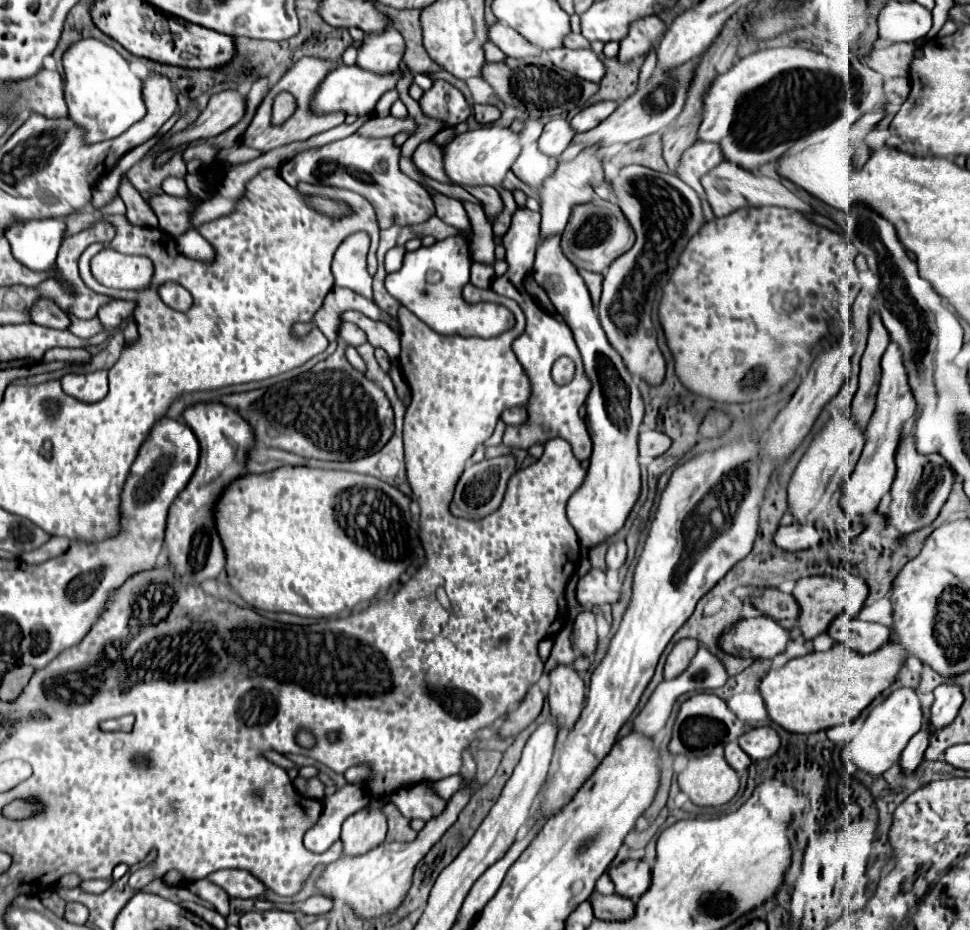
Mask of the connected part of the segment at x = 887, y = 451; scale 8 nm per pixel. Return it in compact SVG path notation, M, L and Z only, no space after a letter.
M890 343L882 357L882 379L880 379L878 393L876 393L876 407L874 407L874 413L872 413L866 433L864 433L864 437L866 437L864 451L860 455L860 461L856 463L856 469L850 473L850 477L844 483L842 507L848 517L870 513L872 509L878 507L884 493L890 491L890 485L896 475L896 463L894 463L896 449L902 439L904 423L914 415L914 409L916 409L916 403L914 403L914 397L908 387L900 349L896 343Z

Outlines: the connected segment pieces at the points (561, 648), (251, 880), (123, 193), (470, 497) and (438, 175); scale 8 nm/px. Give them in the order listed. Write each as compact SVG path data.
M564 627L556 639L554 639L554 647L552 647L552 653L550 653L550 659L546 661L546 673L554 667L554 665L560 665L560 663L572 663L576 659L576 653L572 649L572 643L570 643L570 633L572 633L572 627Z
M214 871L208 879L222 887L230 897L258 899L266 891L266 887L248 871Z
M122 179L122 185L118 189L118 195L122 197L122 201L126 203L126 219L132 223L132 225L140 225L140 227L158 227L158 221L156 221L156 215L152 213L150 205L140 197L140 193L126 181Z
M506 455L506 457L496 457L496 459L484 459L480 463L472 463L464 469L464 473L460 475L458 483L456 483L456 491L454 491L454 499L450 503L450 511L454 517L464 517L464 519L482 519L490 513L494 513L504 497L506 491L506 483L512 477L512 473L516 471L516 463L514 457Z
M432 139L422 141L414 155L412 155L414 165L428 177L436 179L436 181L444 181L444 171L442 171L442 159L440 159L440 147L434 145Z

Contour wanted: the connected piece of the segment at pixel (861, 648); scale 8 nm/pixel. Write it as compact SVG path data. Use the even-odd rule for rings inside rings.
M840 615L830 623L828 633L834 641L848 645L852 651L860 655L868 655L886 645L890 629L880 623L868 623L868 621L852 619L848 615Z

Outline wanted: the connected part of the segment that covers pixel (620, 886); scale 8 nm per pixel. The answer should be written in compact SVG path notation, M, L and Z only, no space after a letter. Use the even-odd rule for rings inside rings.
M624 861L610 869L610 879L616 885L616 893L628 899L638 899L650 889L652 871L646 861Z

